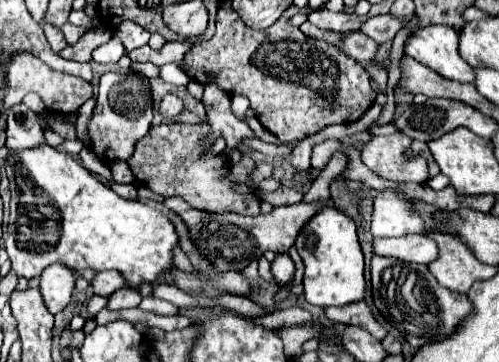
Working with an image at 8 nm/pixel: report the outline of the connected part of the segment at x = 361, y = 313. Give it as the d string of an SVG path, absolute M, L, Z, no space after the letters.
M365 301L359 303L351 303L347 307L327 307L325 309L327 319L331 319L333 323L343 323L343 325L355 325L361 327L365 331L369 331L375 339L383 339L387 335L385 327L381 323L377 323L377 319L373 317L371 309L367 307Z

